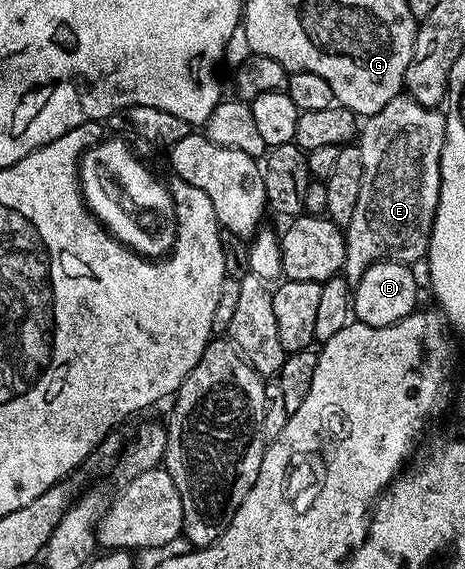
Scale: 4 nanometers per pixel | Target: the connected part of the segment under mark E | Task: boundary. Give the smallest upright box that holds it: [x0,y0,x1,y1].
[342,94,446,286]

